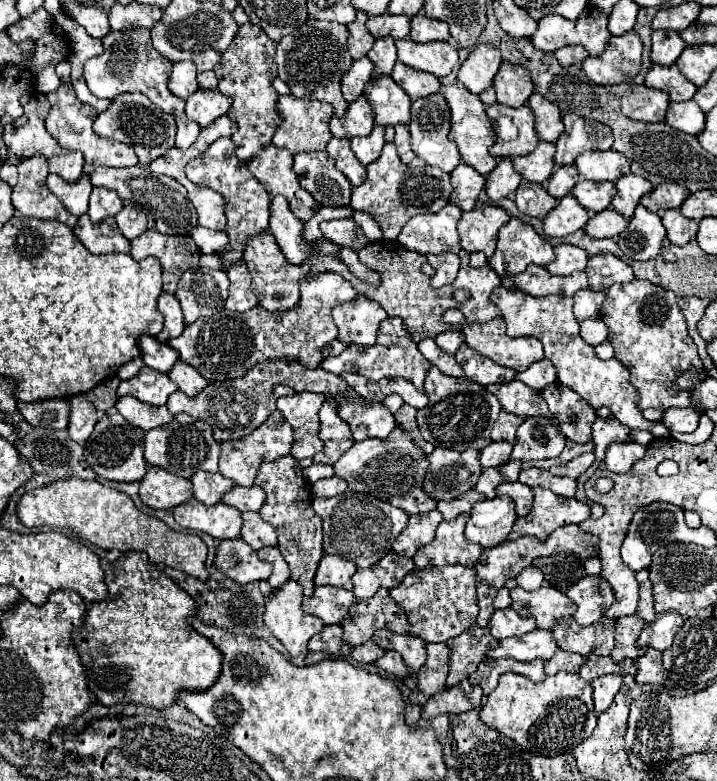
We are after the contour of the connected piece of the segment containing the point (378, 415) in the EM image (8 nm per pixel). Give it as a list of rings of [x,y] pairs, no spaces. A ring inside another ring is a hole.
[[[348,395],[340,399],[338,415],[350,425],[356,441],[368,437],[384,439],[388,437],[388,431],[392,431],[396,425],[394,415],[382,403],[368,403],[368,401],[356,403]]]

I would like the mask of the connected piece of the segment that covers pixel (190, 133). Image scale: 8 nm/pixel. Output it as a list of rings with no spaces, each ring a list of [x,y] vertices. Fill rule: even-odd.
[[[126,29],[126,31],[110,31],[104,39],[104,53],[92,57],[84,63],[84,79],[88,89],[102,99],[116,99],[120,93],[134,93],[142,91],[154,105],[162,107],[162,111],[176,117],[178,133],[176,133],[176,147],[188,149],[192,141],[200,133],[200,125],[190,121],[184,113],[184,99],[172,95],[168,91],[168,77],[172,71],[172,63],[164,59],[160,53],[154,51],[150,41],[150,29]]]

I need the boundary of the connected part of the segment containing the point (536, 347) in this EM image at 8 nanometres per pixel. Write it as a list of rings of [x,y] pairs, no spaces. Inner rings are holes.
[[[492,319],[488,323],[464,323],[462,333],[464,343],[470,349],[514,371],[524,371],[532,363],[544,359],[542,343],[536,337],[508,339],[504,333],[504,319]]]

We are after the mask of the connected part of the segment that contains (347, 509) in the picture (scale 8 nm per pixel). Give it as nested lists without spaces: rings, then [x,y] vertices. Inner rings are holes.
[[[350,491],[330,499],[314,499],[312,507],[324,521],[324,551],[340,555],[342,559],[356,563],[360,569],[372,567],[388,555],[388,551],[392,551],[392,539],[396,539],[408,523],[408,513],[402,509],[396,509],[390,503],[380,503],[374,497],[352,497]]]

